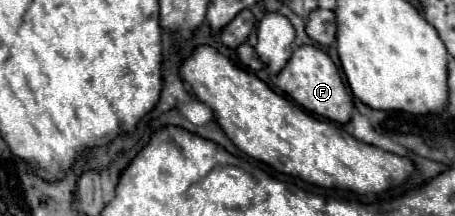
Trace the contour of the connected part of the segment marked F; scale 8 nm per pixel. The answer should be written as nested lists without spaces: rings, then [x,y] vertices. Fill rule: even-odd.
[[[301,45],[293,51],[285,69],[277,75],[275,85],[283,93],[287,93],[295,103],[299,103],[303,109],[307,109],[315,115],[321,115],[321,117],[335,121],[335,123],[341,123],[341,125],[349,123],[349,119],[351,119],[353,99],[347,93],[335,63],[331,61],[331,57],[325,51],[321,51],[313,45]]]

